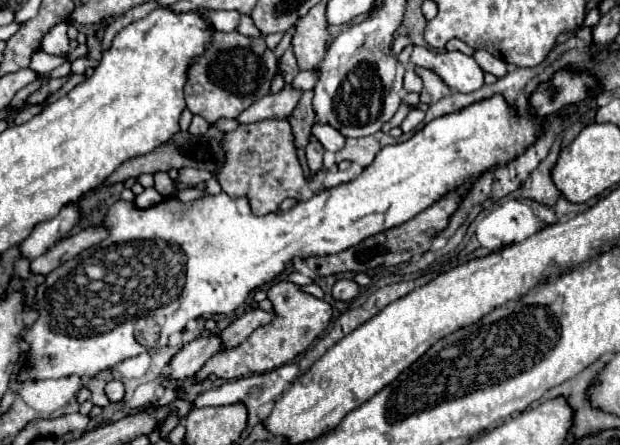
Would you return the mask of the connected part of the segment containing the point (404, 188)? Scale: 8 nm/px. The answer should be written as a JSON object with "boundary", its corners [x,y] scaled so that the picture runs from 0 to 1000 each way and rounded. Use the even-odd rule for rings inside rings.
{"boundary":[[[911,151],[856,209],[856,249],[850,258],[837,258],[831,240],[821,236],[808,213],[760,231],[737,254],[698,267],[656,317],[618,330],[602,366],[589,375],[576,402],[556,416],[521,425],[505,447],[485,452],[463,479],[450,483],[434,479],[427,488],[415,488],[405,479],[398,447],[373,447],[366,434],[331,438],[308,456],[292,456],[282,443],[269,443],[240,470],[221,470],[208,452],[182,456],[166,497],[166,506],[179,510],[179,528],[160,546],[156,560],[150,555],[134,564],[127,578],[82,609],[73,636],[60,645],[56,694],[63,699],[63,712],[37,757],[47,771],[47,798],[53,816],[44,834],[31,838],[31,852],[95,852],[108,843],[147,847],[166,829],[185,825],[198,807],[237,793],[237,780],[224,775],[215,757],[215,735],[227,712],[244,712],[253,721],[260,735],[253,784],[266,780],[269,757],[282,744],[295,744],[302,721],[379,699],[408,649],[444,627],[473,578],[492,582],[498,573],[534,573],[573,555],[605,524],[660,497],[763,398],[818,371],[873,308],[879,276],[876,267],[902,258],[918,236],[940,231],[960,200],[966,200],[966,173],[960,164],[934,151]],[[134,596],[163,600],[169,609],[166,627],[147,631],[137,618]]]}

